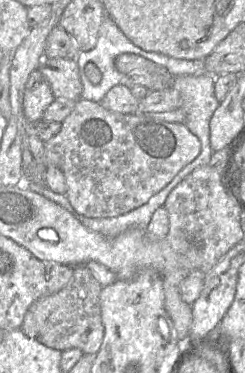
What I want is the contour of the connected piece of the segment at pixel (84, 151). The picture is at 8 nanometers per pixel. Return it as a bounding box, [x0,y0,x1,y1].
[44,99,200,217]

